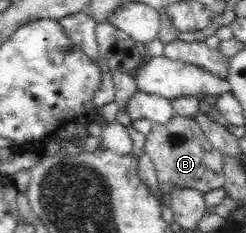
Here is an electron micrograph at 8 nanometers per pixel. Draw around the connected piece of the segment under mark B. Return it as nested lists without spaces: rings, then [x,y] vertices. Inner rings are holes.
[[[175,114],[166,126],[153,123],[152,131],[146,135],[143,149],[151,159],[164,204],[170,203],[172,189],[189,187],[205,194],[212,189],[220,189],[225,182],[224,162],[221,151],[211,143],[194,118]]]

